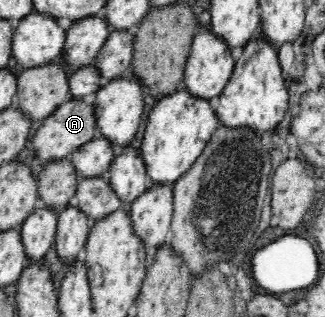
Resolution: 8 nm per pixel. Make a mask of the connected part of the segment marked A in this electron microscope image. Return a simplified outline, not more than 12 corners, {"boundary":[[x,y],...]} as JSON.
{"boundary":[[70,100],[32,139],[48,163],[99,136],[91,102]]}

